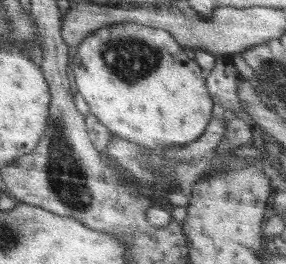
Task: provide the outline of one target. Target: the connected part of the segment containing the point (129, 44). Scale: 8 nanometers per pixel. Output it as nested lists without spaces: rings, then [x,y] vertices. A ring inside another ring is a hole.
[[[125,22],[124,24],[113,24],[106,28],[100,28],[88,35],[79,46],[73,50],[72,74],[76,82],[78,94],[88,103],[90,113],[92,113],[108,130],[122,139],[132,143],[144,146],[148,150],[164,150],[166,148],[176,148],[180,145],[186,145],[186,142],[194,142],[200,139],[207,130],[208,123],[212,120],[212,96],[209,90],[206,90],[206,81],[202,76],[202,67],[197,62],[192,62],[184,50],[178,46],[178,40],[167,30],[161,28],[152,28],[148,25],[136,24],[134,22]]]

